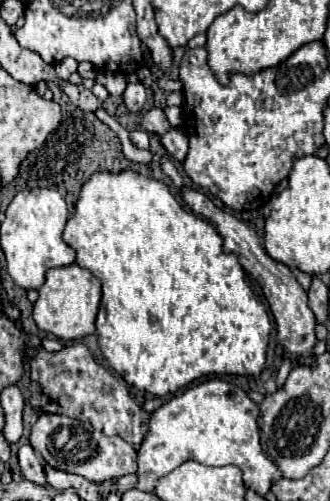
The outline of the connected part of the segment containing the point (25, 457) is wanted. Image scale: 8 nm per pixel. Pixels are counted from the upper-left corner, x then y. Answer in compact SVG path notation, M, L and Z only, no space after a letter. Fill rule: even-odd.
M23 445L19 449L19 465L21 465L23 477L27 481L33 481L37 485L47 485L47 481L45 481L45 467L41 463L41 457L33 451L31 445Z

